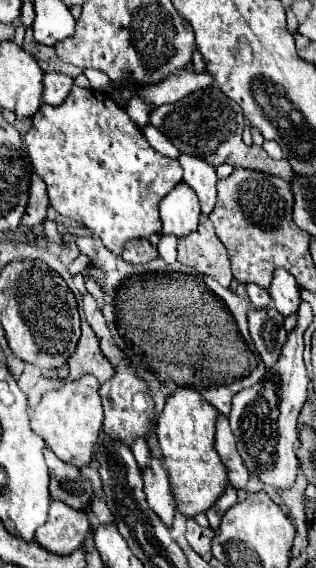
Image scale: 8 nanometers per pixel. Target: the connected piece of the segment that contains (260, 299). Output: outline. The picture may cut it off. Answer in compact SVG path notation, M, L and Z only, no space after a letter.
M246 284L246 290L248 290L248 296L250 296L252 306L254 306L256 310L260 310L260 308L268 308L268 306L270 306L272 298L270 298L268 290L258 288L256 284Z

